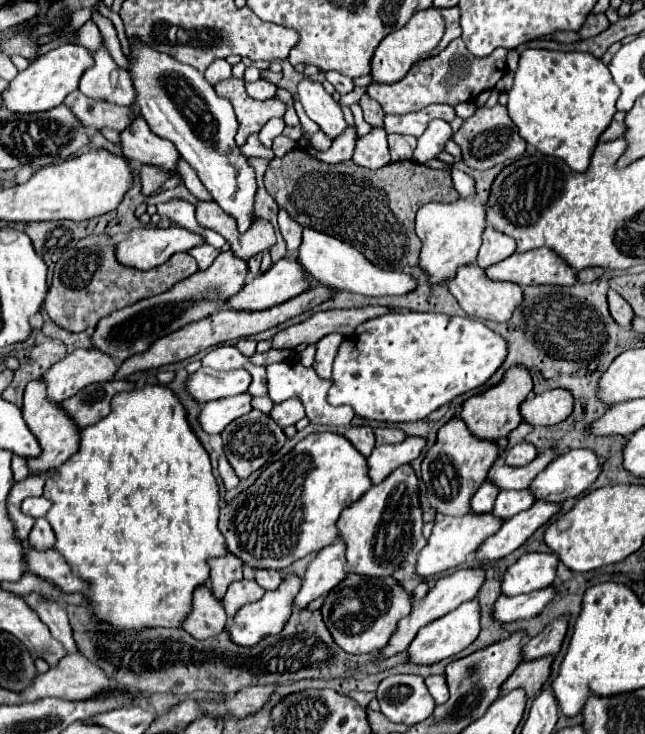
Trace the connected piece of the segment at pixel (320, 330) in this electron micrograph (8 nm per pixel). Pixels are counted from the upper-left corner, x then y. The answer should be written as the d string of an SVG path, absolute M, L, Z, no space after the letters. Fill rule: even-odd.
M361 307L361 309L331 309L319 311L305 319L303 323L291 325L271 337L273 349L295 349L301 343L313 345L323 335L331 331L339 331L341 335L349 335L359 323L389 313L387 307Z

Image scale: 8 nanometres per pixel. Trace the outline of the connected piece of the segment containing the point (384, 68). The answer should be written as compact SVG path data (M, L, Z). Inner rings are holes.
M429 7L425 11L419 11L419 15L413 15L405 27L389 33L377 47L373 55L373 69L371 69L373 81L379 81L379 83L401 81L417 61L429 57L433 49L441 43L447 29L447 21L459 21L459 17L461 17L459 7L451 7L451 9Z

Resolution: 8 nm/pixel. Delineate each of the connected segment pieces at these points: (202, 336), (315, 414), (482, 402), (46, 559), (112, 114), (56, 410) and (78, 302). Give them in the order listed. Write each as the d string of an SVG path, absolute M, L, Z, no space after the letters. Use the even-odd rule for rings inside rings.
M315 287L315 289L309 289L281 305L275 305L275 307L269 307L269 309L263 309L263 311L237 311L237 309L223 309L223 311L217 311L215 315L207 317L207 319L201 319L201 321L195 321L195 323L189 323L187 327L167 335L167 337L161 337L157 339L143 355L135 355L131 359L127 359L121 367L119 367L119 375L117 379L127 379L129 375L137 373L137 371L149 371L149 369L157 369L161 365L169 365L169 363L177 363L177 361L183 361L183 359L189 359L193 357L195 353L199 353L201 349L209 349L209 347L215 347L215 345L221 345L225 341L233 341L233 339L241 339L241 337L249 337L249 335L255 335L255 333L261 333L269 327L275 327L303 311L309 311L317 305L321 305L323 301L331 299L333 289L329 287Z
M283 361L283 363L267 365L267 395L273 403L283 403L289 397L299 397L311 423L349 425L355 413L351 411L351 407L333 407L333 405L329 405L329 401L327 401L329 387L331 387L331 381L319 379L319 375L315 375L313 367L303 367L297 361L289 361L289 363Z
M515 365L515 367L507 369L505 377L495 387L467 399L463 403L463 409L461 409L461 419L467 423L469 431L479 439L497 441L499 437L507 437L521 423L519 403L523 399L527 399L531 389L533 389L533 381L531 381L531 375L529 375L527 367Z
M25 545L25 565L35 575L43 575L45 581L51 581L55 587L59 587L63 593L81 593L85 591L85 583L81 579L75 579L71 575L71 569L63 559L59 559L57 551L35 551L29 545Z
M73 91L67 97L65 105L71 107L71 111L79 115L79 119L83 119L83 125L89 129L111 127L115 131L125 131L139 117L139 111L135 107L121 107L107 101L93 101L81 95L81 91Z
M35 379L27 385L23 401L23 417L31 433L39 439L39 445L43 447L43 455L39 455L39 459L27 461L31 473L47 473L49 469L57 469L79 449L79 427L75 427L75 421L67 413L63 413L63 409L57 403L51 403L47 399L47 385L43 379Z
M91 235L81 239L75 249L67 251L55 265L53 281L49 293L45 297L45 311L53 323L61 329L79 333L79 331L93 331L99 319L111 315L117 309L133 305L149 295L165 293L171 285L187 279L197 271L197 263L189 253L177 253L167 259L167 263L149 269L149 271L135 271L131 267L119 267L113 255L113 243L107 235ZM153 291L153 293L147 293Z

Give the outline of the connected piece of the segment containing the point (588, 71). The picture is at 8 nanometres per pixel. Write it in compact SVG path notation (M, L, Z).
M527 49L521 53L519 67L515 71L515 83L509 91L507 111L517 127L521 139L533 145L539 153L563 159L575 171L587 171L593 149L597 145L599 135L609 127L615 115L615 101L621 91L613 83L609 69L595 59L593 55L583 53L563 53L563 51L545 51L545 49Z

